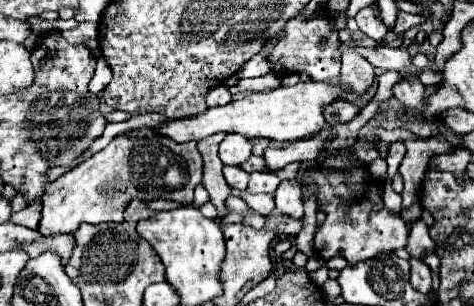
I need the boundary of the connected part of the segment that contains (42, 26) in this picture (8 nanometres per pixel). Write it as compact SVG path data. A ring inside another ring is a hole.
M32 18L28 22L30 22L30 26L32 26L34 32L48 32L48 30L52 29L64 31L73 29L78 25L78 22L74 18L68 20L40 20L40 18Z

